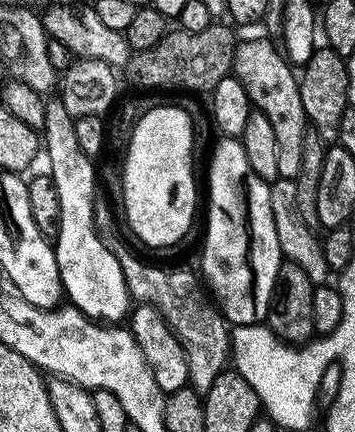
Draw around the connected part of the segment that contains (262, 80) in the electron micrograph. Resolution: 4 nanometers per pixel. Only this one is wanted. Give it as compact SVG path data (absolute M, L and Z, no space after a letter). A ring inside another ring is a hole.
M243 39L236 50L232 76L243 84L253 107L263 112L268 122L272 122L277 139L277 159L281 179L301 181L302 171L306 168L308 121L301 101L300 80L296 72L294 76L289 62L282 57L272 41Z

